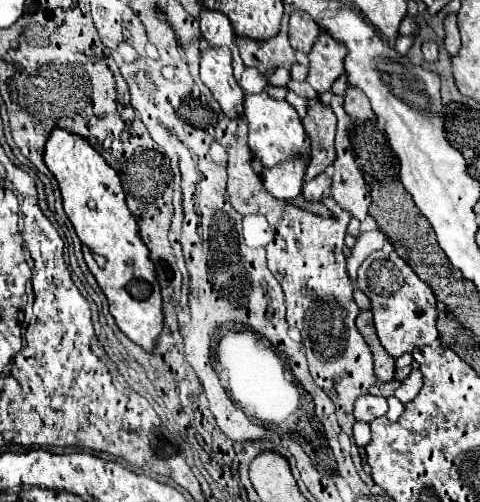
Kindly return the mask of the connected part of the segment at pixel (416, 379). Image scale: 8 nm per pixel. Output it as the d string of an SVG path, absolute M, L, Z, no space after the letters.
M414 369L414 371L402 381L400 389L396 391L396 397L398 397L402 403L408 403L408 401L412 401L412 399L418 395L420 387L422 387L422 373L420 373L420 369Z

